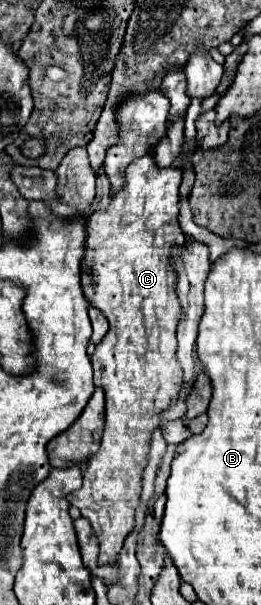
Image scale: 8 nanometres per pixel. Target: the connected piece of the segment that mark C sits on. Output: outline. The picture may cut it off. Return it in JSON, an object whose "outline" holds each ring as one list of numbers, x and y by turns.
{"outline":[[147,154,127,166,125,188,111,198,111,204,105,212,93,212,87,226,85,258,81,262,81,286,85,298,109,320,109,332,95,346,91,356,95,386,103,388,105,392,105,432,101,438,101,448,83,470,83,486,77,492,71,492,67,500,91,522,99,538,99,564,119,558,119,550,135,526,135,508,139,506,139,492,143,488,143,468,147,466,151,432,155,432,159,426,159,416,179,398,179,384,183,380,175,338,181,306,175,292,177,272,171,264,175,256,173,248,181,248,185,244,179,230,179,184,179,168,159,168,153,160,153,154]]}

